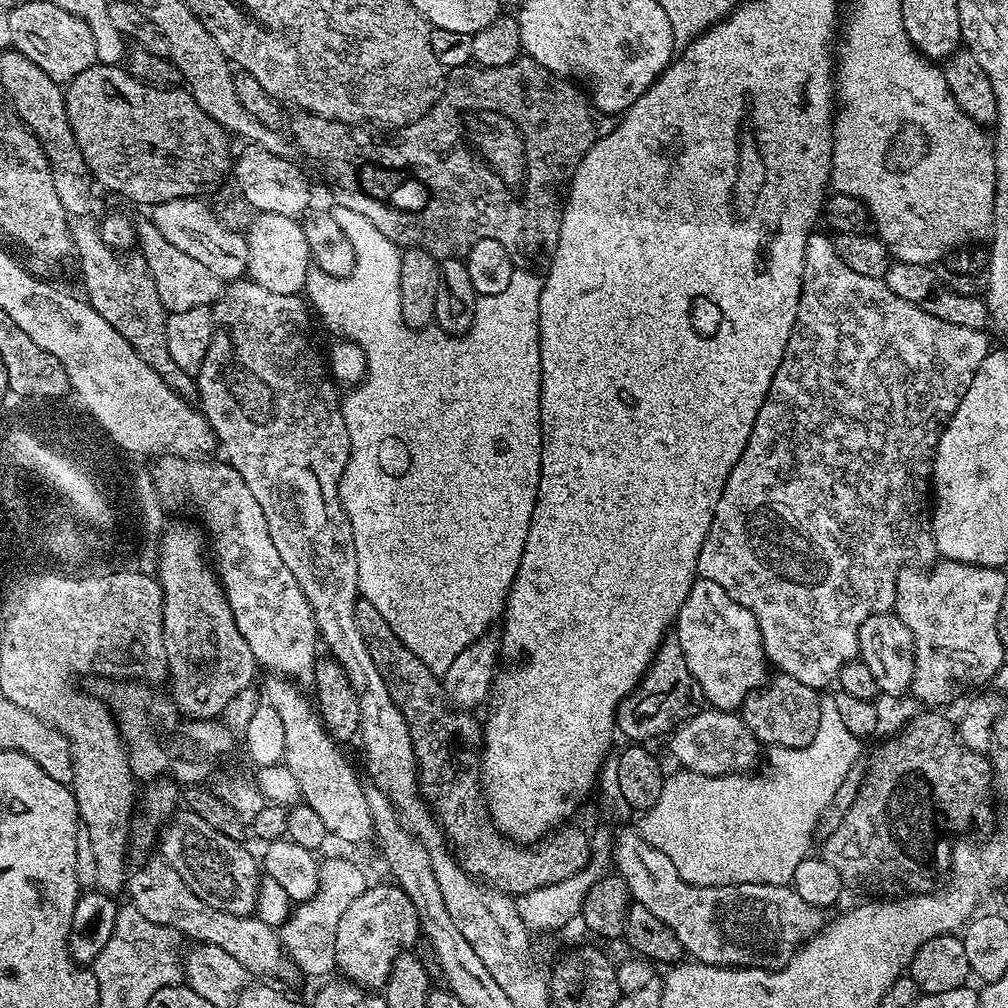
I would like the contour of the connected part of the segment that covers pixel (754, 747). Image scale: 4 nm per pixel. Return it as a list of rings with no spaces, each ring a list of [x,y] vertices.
[[[705,710],[690,718],[671,733],[667,741],[672,756],[681,769],[707,776],[744,774],[756,764],[762,745],[756,735],[744,725],[735,711]]]

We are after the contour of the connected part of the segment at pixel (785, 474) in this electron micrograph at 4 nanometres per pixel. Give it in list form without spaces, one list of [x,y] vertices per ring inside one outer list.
[[[816,230],[808,237],[798,314],[790,342],[786,342],[782,362],[770,382],[770,390],[758,410],[758,418],[754,418],[754,430],[750,430],[750,438],[726,478],[696,567],[699,579],[718,582],[718,586],[722,586],[722,590],[726,590],[734,602],[746,606],[746,610],[754,614],[762,634],[764,652],[771,665],[783,675],[798,678],[798,682],[817,690],[824,690],[831,680],[833,683],[839,677],[842,666],[859,657],[858,630],[862,622],[866,622],[870,614],[893,611],[900,569],[915,561],[912,560],[915,556],[933,547],[930,519],[932,457],[936,454],[940,433],[950,422],[954,410],[958,410],[958,402],[962,402],[966,386],[970,386],[978,366],[982,366],[982,358],[986,358],[990,351],[986,333],[979,328],[942,322],[942,318],[926,314],[926,310],[914,306],[914,302],[898,298],[894,290],[885,286],[883,279],[854,274],[854,270],[850,270],[850,266],[838,258],[831,235],[823,236],[820,230]]]

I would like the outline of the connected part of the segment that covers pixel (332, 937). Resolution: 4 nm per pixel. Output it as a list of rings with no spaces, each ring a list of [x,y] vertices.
[[[332,856],[329,860],[321,859],[319,861],[320,888],[311,900],[307,903],[301,903],[278,929],[280,943],[284,945],[284,951],[291,956],[292,963],[296,965],[303,975],[305,972],[308,976],[324,976],[320,978],[328,978],[337,971],[336,935],[338,934],[338,921],[342,919],[342,913],[345,912],[346,906],[350,906],[350,902],[354,902],[354,898],[358,898],[358,894],[362,894],[366,887],[363,874],[354,865],[343,864],[344,860],[340,856]]]

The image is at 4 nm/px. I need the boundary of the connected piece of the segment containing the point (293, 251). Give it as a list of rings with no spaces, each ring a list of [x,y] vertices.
[[[256,212],[252,225],[246,231],[248,241],[247,275],[258,286],[266,286],[266,290],[274,290],[274,294],[290,294],[295,296],[304,292],[304,284],[308,281],[310,253],[304,227],[299,219]]]

